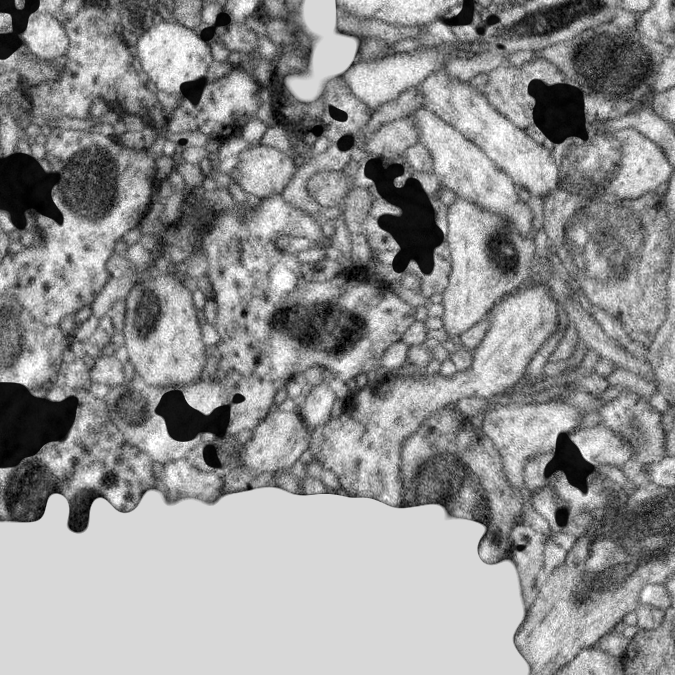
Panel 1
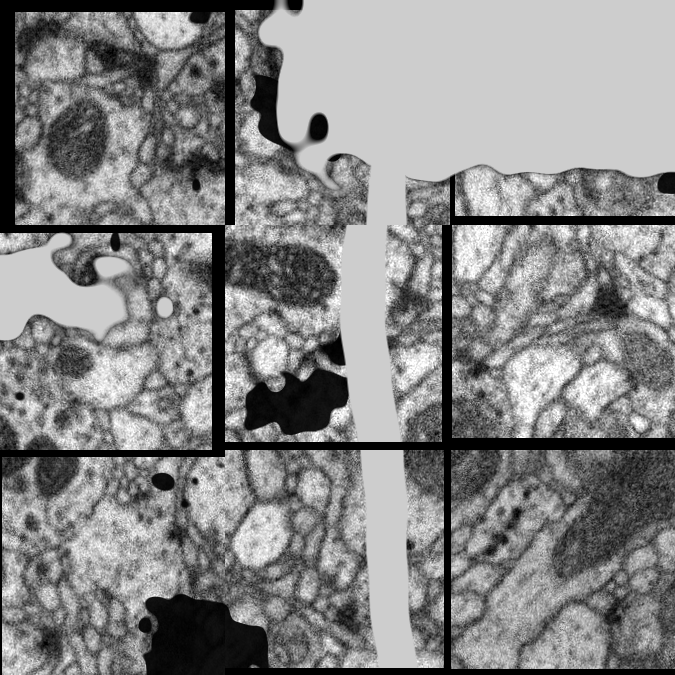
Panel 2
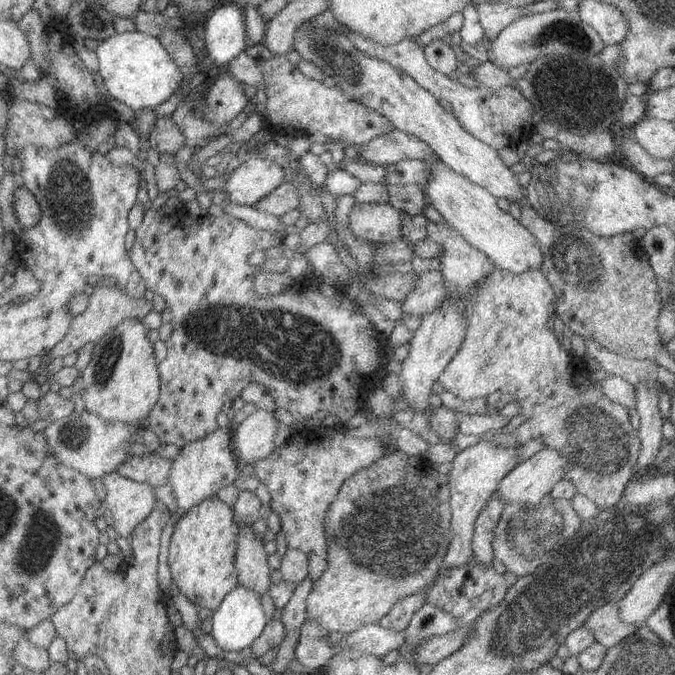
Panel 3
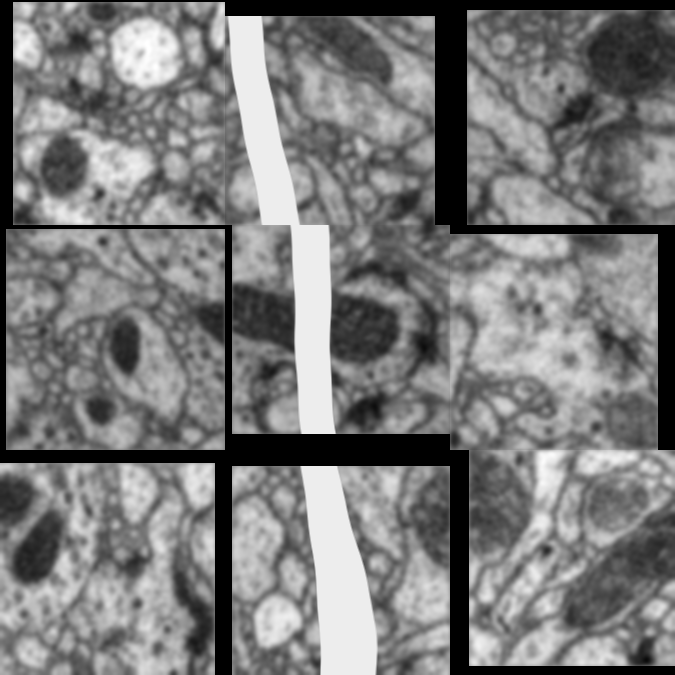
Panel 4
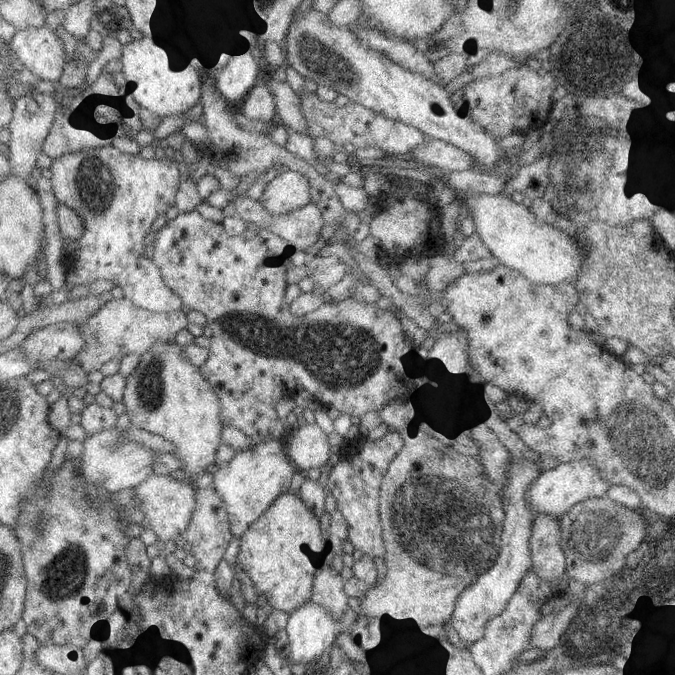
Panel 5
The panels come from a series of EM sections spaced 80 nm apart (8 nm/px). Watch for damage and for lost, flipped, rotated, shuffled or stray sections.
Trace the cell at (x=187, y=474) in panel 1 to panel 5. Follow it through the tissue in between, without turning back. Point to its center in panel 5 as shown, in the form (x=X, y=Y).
(x=168, y=503)

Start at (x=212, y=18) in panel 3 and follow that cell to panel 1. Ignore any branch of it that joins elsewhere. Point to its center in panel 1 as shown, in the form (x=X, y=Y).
(x=245, y=1)

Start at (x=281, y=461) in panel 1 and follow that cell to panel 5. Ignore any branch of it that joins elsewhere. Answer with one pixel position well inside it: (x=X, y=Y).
(x=253, y=480)

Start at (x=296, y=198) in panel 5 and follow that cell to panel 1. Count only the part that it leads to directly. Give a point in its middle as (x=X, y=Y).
(x=262, y=173)

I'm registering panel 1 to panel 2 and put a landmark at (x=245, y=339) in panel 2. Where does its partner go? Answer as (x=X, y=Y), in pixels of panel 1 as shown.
(x=290, y=395)

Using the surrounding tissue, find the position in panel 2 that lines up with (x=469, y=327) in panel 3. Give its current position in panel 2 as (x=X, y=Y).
(x=500, y=240)

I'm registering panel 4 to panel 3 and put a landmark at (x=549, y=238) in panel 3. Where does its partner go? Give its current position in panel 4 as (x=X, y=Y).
(x=608, y=215)

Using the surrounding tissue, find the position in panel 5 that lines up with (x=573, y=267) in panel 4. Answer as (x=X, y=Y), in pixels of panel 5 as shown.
(x=572, y=283)

